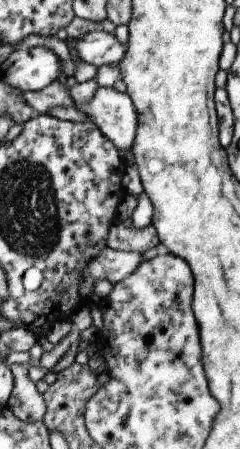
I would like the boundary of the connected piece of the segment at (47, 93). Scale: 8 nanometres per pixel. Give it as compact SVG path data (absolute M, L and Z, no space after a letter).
M56 80L38 91L25 91L23 100L32 111L32 116L48 112L50 108L67 107L70 104L67 89Z

